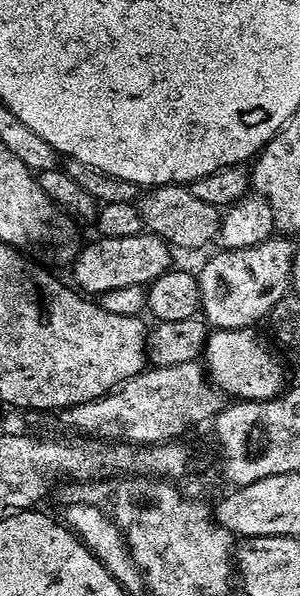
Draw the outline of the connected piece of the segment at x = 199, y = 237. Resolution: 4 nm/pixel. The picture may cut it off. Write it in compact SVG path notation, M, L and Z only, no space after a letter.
M159 184L142 191L136 201L142 225L152 235L171 242L177 248L201 248L218 239L222 213L215 206L207 206L184 184Z

